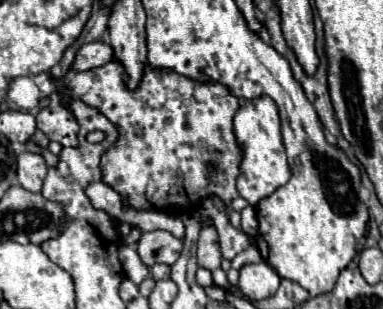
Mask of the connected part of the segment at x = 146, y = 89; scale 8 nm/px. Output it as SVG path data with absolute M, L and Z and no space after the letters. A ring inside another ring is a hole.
M112 60L102 68L76 72L70 80L70 88L70 98L96 106L120 132L118 142L102 156L102 180L120 196L126 196L128 206L146 210L168 208L168 212L180 214L192 212L200 196L206 196L208 192L216 192L226 204L238 196L236 176L240 172L240 148L236 148L236 138L232 136L232 116L236 114L238 98L234 98L222 84L200 84L168 70L148 68L148 72L144 72L144 84L140 84L136 92L128 92L128 86L124 84L124 68ZM200 144L208 144L208 148L220 152L220 168L224 168L220 176L208 176L208 168L204 168L208 156L204 156Z

